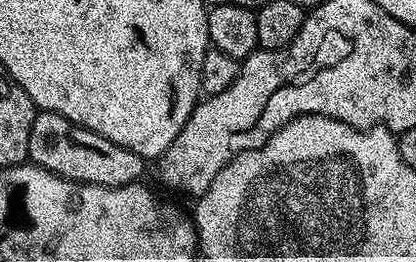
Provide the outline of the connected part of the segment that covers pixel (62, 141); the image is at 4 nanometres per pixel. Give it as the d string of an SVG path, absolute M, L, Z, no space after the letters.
M50 110L34 113L29 137L28 161L72 182L96 186L126 186L144 179L146 159L119 144L111 144L107 136L91 132Z

